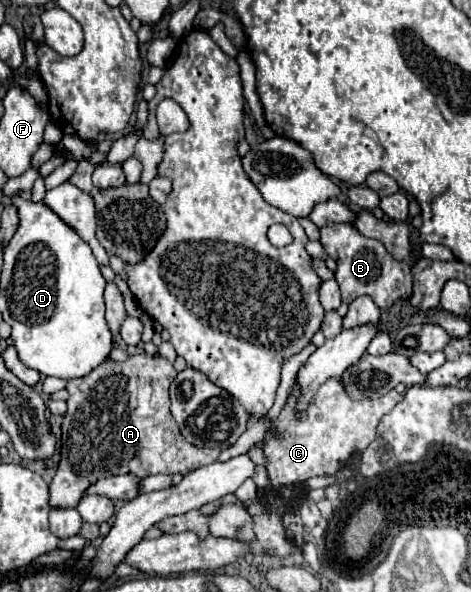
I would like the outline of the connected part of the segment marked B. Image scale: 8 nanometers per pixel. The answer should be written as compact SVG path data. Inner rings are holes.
M335 223L321 227L321 245L325 247L327 255L337 261L335 279L341 287L343 303L351 303L361 295L369 295L381 309L387 309L397 299L407 299L411 295L411 265L407 261L395 261L381 241L361 235L353 225Z

